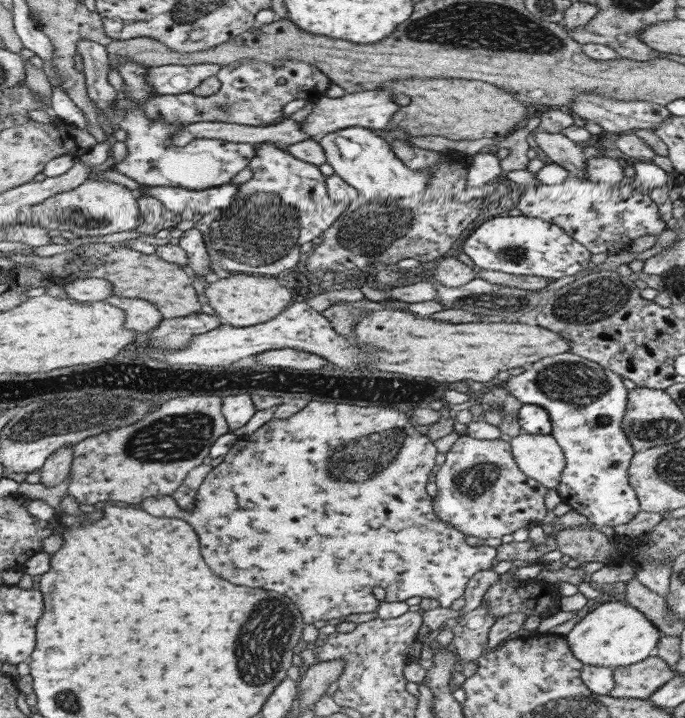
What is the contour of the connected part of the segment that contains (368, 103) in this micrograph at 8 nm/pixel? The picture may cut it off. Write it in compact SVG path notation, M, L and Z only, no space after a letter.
M375 89L367 92L346 93L339 98L324 96L314 103L312 112L306 116L306 120L298 122L298 125L302 127L303 132L317 139L324 137L328 133L354 126L374 131L376 129L386 129L392 125L392 120L397 117L400 108L399 105L393 102L394 95L396 94L390 91Z

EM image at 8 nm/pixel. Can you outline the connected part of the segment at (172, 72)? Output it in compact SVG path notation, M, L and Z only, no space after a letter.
M173 64L150 67L146 73L146 82L157 95L185 94L194 90L203 80L218 75L221 68L220 64Z

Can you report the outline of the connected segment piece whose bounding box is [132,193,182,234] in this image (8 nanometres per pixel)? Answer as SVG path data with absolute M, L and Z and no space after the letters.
M143 193L136 196L140 212L140 225L132 231L142 234L156 234L164 228L176 228L178 223L182 221L180 214L166 211L159 200L145 196Z

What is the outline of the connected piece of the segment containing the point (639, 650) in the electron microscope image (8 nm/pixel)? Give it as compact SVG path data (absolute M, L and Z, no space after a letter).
M610 600L581 618L566 636L573 657L583 665L608 666L610 668L630 666L655 654L662 633L642 611L623 600Z

